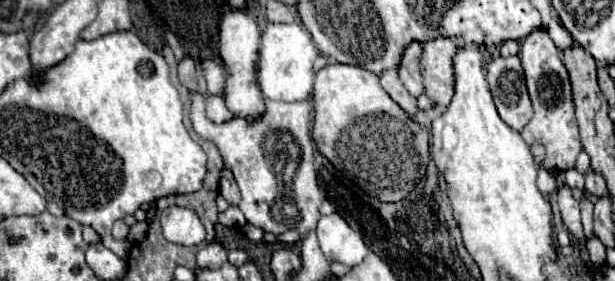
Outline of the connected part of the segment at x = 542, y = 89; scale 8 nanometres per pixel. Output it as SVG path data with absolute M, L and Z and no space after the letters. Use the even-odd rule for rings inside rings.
M537 28L521 42L519 58L525 70L529 96L535 108L533 118L527 124L527 144L533 144L535 140L545 144L547 170L569 170L575 166L575 158L581 152L581 140L579 140L579 128L577 128L575 110L573 110L571 84L569 84L567 70L559 58L559 50L549 38L547 30Z

